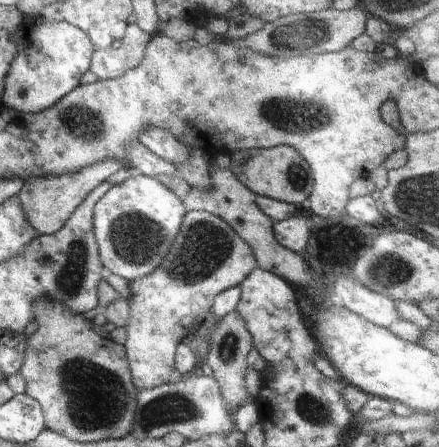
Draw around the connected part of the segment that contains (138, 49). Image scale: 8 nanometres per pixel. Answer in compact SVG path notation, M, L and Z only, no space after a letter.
M128 24L119 49L95 50L90 60L90 71L99 79L122 77L143 59L151 35L136 24Z

